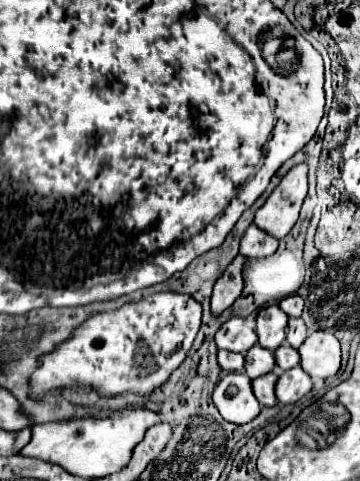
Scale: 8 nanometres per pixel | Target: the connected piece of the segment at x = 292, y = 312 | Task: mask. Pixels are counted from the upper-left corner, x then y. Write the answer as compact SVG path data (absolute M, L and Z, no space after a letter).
M293 294L293 296L287 296L285 300L281 300L281 310L287 314L287 316L301 316L303 312L303 298L299 294Z

